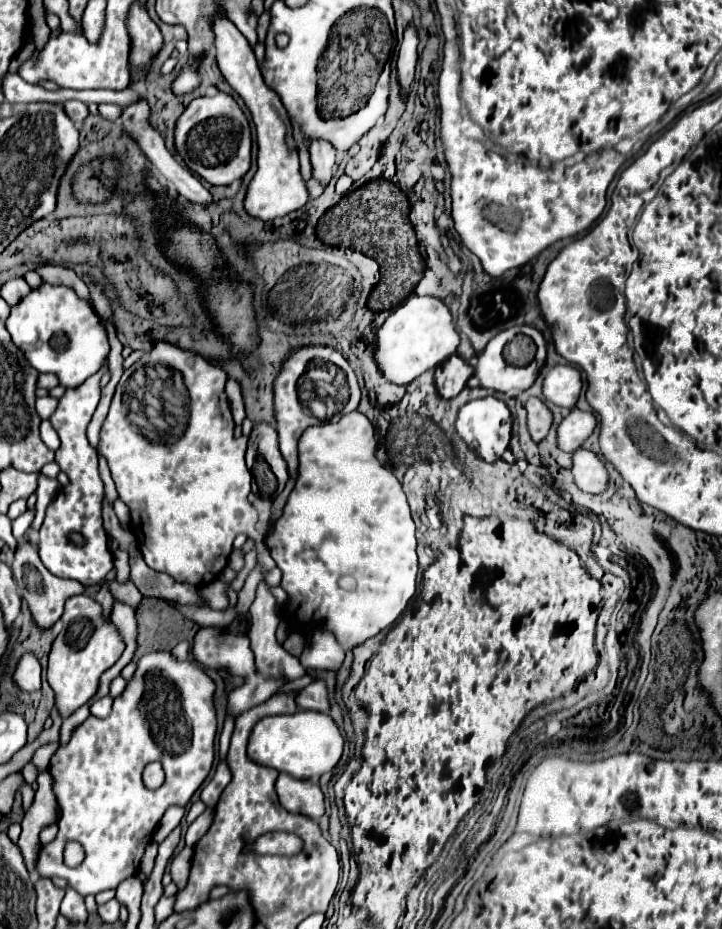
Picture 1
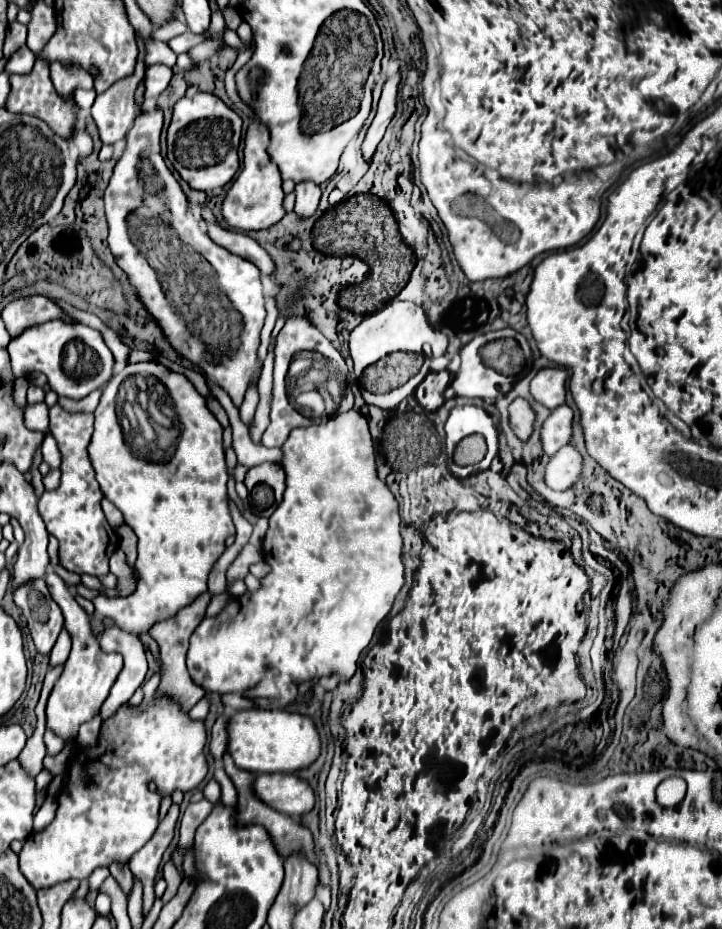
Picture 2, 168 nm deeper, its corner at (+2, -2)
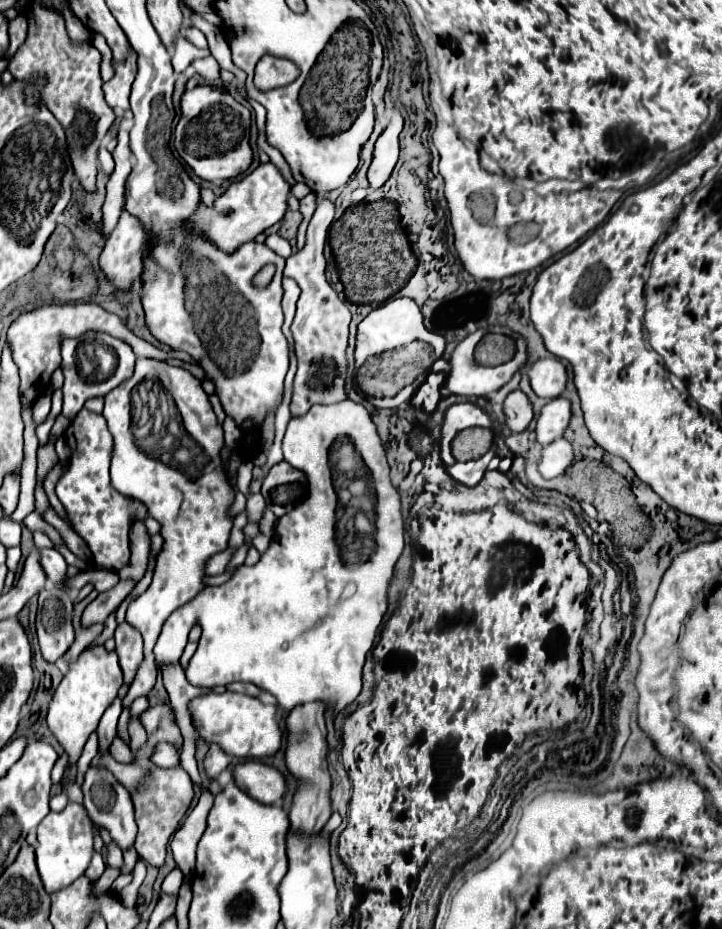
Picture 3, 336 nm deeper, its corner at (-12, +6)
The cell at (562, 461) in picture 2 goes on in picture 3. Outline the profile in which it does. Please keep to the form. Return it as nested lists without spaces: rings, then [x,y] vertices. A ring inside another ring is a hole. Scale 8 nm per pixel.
[[[555,439],[553,443],[545,445],[541,451],[539,473],[543,479],[553,479],[565,473],[565,469],[573,463],[573,449],[567,439]]]

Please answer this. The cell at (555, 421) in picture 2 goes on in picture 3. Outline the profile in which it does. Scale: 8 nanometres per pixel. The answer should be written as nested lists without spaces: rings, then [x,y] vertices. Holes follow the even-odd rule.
[[[551,399],[539,413],[535,433],[541,445],[559,439],[571,419],[571,403],[567,399]]]

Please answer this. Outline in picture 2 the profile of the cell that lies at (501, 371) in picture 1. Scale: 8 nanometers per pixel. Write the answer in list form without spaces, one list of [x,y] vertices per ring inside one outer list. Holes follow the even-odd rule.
[[[513,329],[491,331],[487,335],[475,337],[461,349],[461,369],[455,373],[455,379],[451,383],[457,395],[497,399],[499,395],[511,391],[511,387],[515,385],[515,377],[501,375],[499,371],[487,367],[481,359],[481,349],[487,345],[487,341],[501,339],[501,335],[519,335],[519,333],[515,333]]]

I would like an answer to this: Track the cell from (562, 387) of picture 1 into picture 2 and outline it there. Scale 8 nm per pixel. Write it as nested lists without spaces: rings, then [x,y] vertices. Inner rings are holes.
[[[561,367],[541,369],[531,381],[531,395],[535,401],[549,409],[557,409],[565,403],[567,395],[567,371]]]

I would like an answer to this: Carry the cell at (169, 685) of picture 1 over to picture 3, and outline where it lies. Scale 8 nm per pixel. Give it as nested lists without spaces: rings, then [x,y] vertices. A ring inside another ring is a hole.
[[[69,801],[61,813],[49,813],[37,827],[37,867],[47,893],[55,893],[79,879],[89,867],[93,853],[93,821],[87,811]]]

